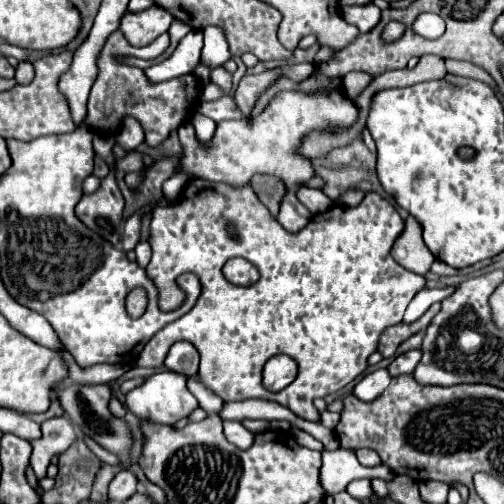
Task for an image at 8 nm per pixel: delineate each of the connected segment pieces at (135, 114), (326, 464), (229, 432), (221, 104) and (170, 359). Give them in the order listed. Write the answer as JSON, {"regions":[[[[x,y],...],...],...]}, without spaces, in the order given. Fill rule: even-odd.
{"regions":[[[[120,30],[112,32],[108,36],[106,44],[102,46],[102,50],[98,54],[98,62],[96,62],[98,64],[98,78],[96,78],[92,92],[90,92],[90,108],[88,108],[88,118],[86,118],[86,126],[94,134],[116,136],[122,126],[122,120],[126,116],[132,116],[144,128],[144,144],[148,144],[150,148],[158,148],[168,138],[168,134],[172,130],[180,128],[190,118],[190,114],[196,110],[198,96],[202,90],[202,84],[194,74],[156,84],[156,82],[150,82],[140,68],[130,68],[130,66],[118,64],[114,60],[116,54],[130,54],[130,56],[136,56],[142,60],[154,60],[168,48],[168,44],[170,44],[168,34],[158,36],[152,44],[142,46],[142,48],[132,46],[122,36]]],[[[326,450],[322,454],[322,470],[320,470],[320,482],[326,490],[328,496],[334,496],[336,492],[346,490],[346,486],[356,480],[356,478],[382,478],[382,480],[392,480],[394,474],[384,466],[374,466],[374,468],[366,468],[358,462],[354,450],[336,450],[330,452]],[[370,474],[384,474],[384,476],[370,476]]],[[[224,420],[224,434],[238,448],[250,448],[252,440],[254,440],[254,434],[250,434],[240,422]]],[[[228,95],[215,101],[201,102],[197,107],[197,112],[212,118],[216,123],[245,117]]],[[[176,342],[170,348],[164,366],[172,372],[178,372],[178,374],[192,378],[198,374],[198,360],[200,360],[198,352],[190,342]]]]}

